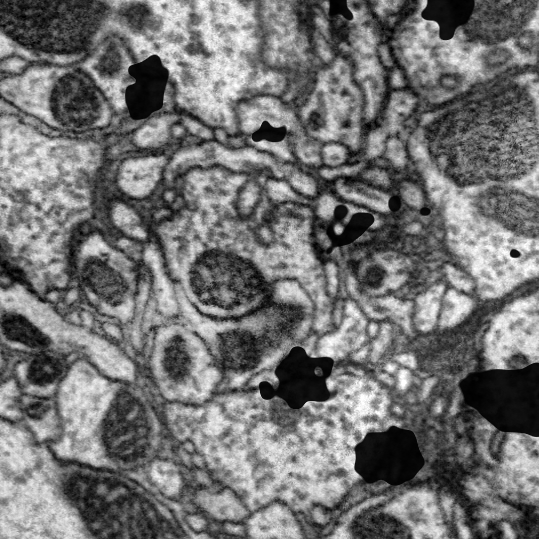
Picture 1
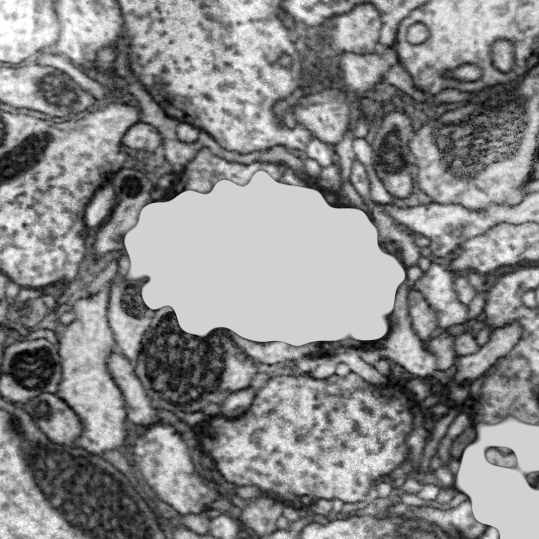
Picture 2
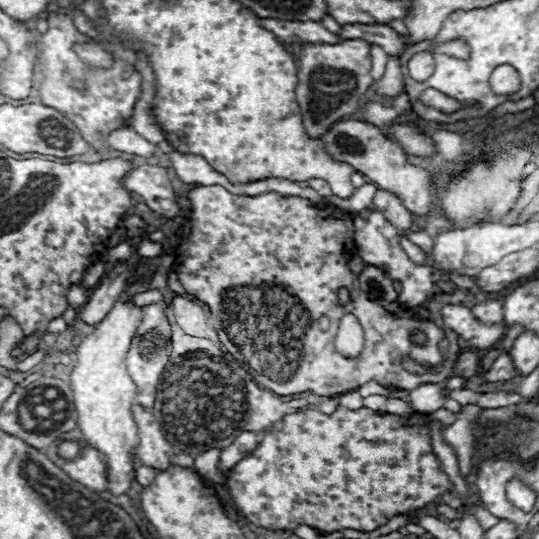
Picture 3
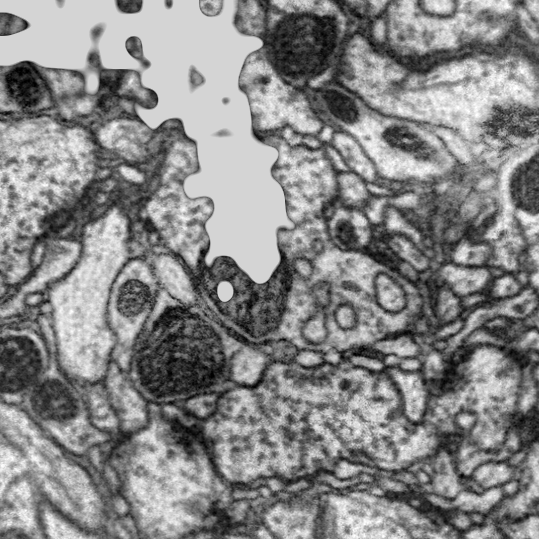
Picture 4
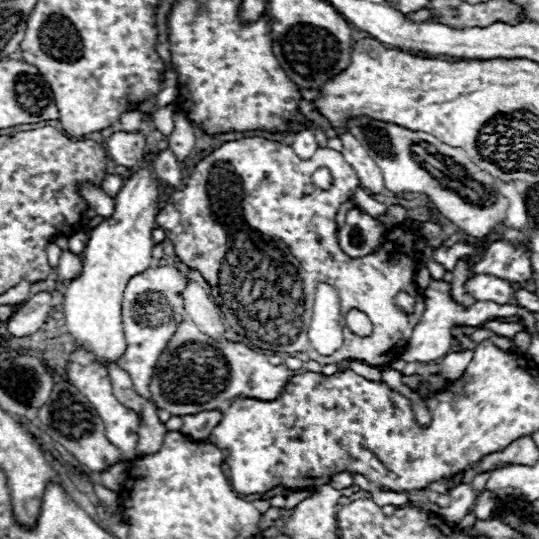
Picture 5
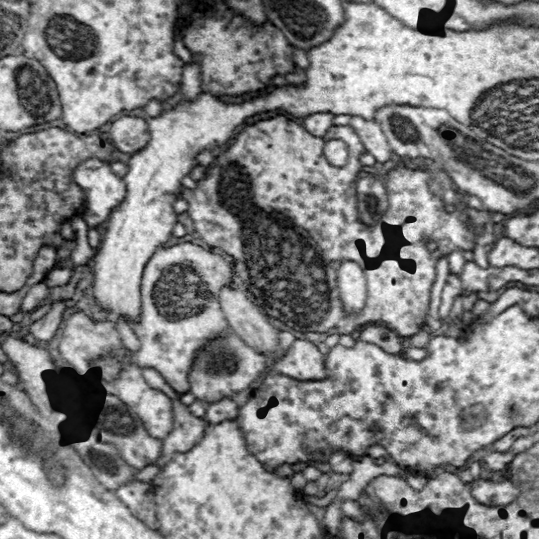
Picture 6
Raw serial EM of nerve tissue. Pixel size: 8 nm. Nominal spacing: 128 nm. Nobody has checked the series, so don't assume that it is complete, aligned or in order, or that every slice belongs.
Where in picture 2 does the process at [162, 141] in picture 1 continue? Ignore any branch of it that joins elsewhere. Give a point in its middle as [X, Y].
[145, 138]

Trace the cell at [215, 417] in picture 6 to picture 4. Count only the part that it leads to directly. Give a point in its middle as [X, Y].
[202, 407]

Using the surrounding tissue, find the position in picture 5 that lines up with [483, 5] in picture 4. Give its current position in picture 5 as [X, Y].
[500, 19]

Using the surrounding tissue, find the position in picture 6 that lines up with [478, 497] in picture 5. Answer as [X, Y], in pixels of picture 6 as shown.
[511, 464]

